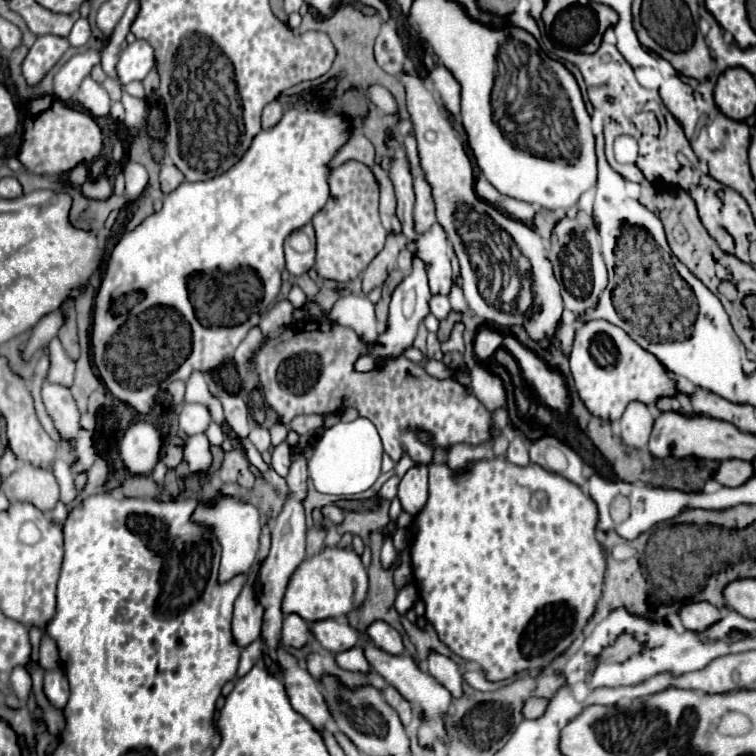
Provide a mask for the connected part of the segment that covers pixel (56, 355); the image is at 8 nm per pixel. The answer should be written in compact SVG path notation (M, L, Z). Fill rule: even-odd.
M53 338L47 346L45 352L49 356L49 380L55 380L57 384L63 386L71 386L73 384L73 370L75 370L75 362L65 354L59 338Z

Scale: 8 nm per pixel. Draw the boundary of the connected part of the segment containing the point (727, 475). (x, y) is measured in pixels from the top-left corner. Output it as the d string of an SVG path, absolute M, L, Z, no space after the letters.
M725 460L719 464L715 472L715 480L721 482L723 486L741 486L753 476L755 476L753 462L745 460Z

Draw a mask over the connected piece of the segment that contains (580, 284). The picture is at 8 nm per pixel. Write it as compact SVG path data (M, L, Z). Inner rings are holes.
M579 212L577 218L563 218L555 226L551 240L553 240L553 246L547 254L547 258L551 260L555 278L561 284L561 294L563 294L565 308L581 316L597 304L601 292L607 286L607 268L605 268L605 262L603 262L601 238L599 238L597 224L595 224L593 216L587 216L585 212Z

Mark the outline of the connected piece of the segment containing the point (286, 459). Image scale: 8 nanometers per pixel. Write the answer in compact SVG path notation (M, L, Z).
M281 442L273 448L271 454L271 468L279 474L279 476L287 476L287 468L291 462L291 448L287 448L287 442Z

